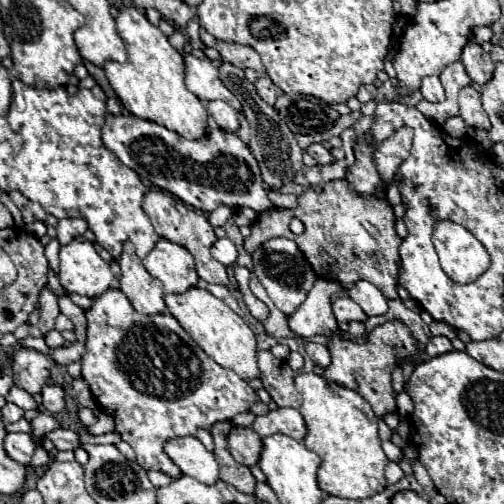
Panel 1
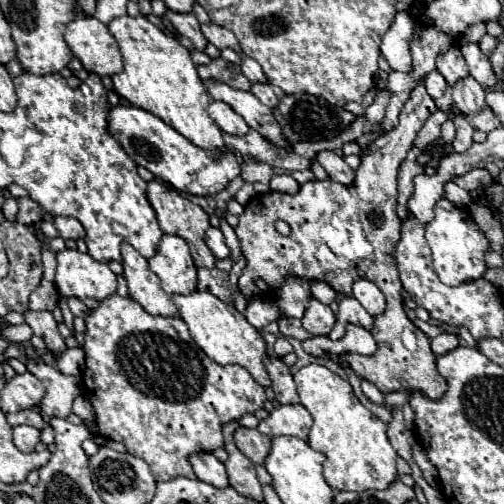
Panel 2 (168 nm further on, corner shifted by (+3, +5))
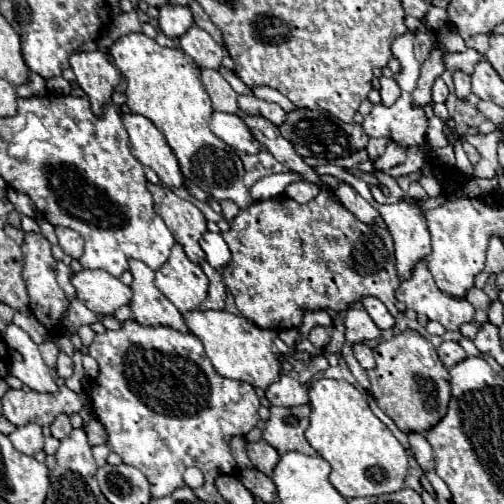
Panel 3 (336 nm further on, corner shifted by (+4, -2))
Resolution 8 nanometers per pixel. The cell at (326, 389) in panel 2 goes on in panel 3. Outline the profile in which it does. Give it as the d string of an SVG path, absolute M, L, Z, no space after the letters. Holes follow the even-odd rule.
M320 378L310 384L310 426L306 440L332 466L330 484L344 498L380 496L404 488L408 458L404 446L370 410L364 394L344 380Z

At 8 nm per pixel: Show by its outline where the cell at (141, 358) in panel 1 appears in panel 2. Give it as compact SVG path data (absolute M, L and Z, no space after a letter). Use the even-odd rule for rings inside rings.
M111 295L107 299L101 301L101 305L97 309L91 311L91 315L85 319L85 325L87 325L87 331L85 331L85 345L83 345L83 351L85 351L85 365L87 369L91 371L83 371L83 383L89 391L85 391L85 397L87 401L93 405L93 411L95 411L95 421L99 425L99 435L103 435L105 439L113 439L113 441L119 441L125 445L125 449L135 455L135 457L141 457L153 471L153 477L155 481L171 481L173 477L195 477L193 473L193 467L189 463L189 457L193 453L211 453L213 449L219 449L223 447L223 425L229 423L229 421L239 421L245 413L255 413L257 409L263 407L263 387L259 383L253 381L253 377L249 375L247 369L243 369L241 365L217 365L213 359L209 359L199 347L197 343L193 341L189 329L187 329L187 323L181 319L181 317L153 317L149 315L137 301L133 301L131 297L123 299L119 295Z

